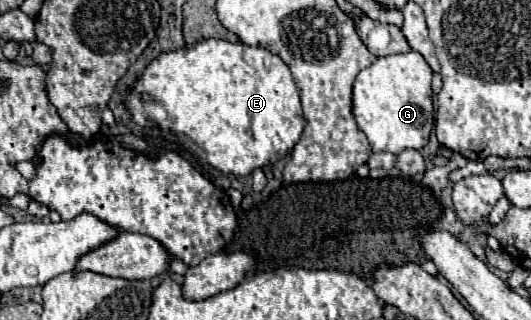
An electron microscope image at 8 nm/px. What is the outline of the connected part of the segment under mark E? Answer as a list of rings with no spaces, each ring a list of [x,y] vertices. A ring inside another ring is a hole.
[[[220,38],[200,40],[192,46],[182,46],[154,58],[136,82],[122,92],[122,102],[134,124],[152,126],[174,132],[186,148],[224,174],[246,176],[256,168],[270,166],[290,154],[304,130],[300,92],[290,74],[290,68],[270,50],[250,48],[242,42]]]

